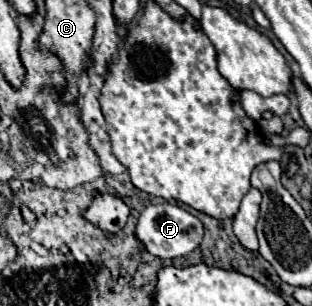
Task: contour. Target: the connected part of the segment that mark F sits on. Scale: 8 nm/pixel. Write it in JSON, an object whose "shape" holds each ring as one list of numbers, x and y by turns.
{"shape":[[164,202,164,204,150,204,142,210,136,226,136,236,142,240,144,248,160,258,176,258,176,256,188,256,194,248,200,246,204,236,202,222,186,212,184,208]]}

